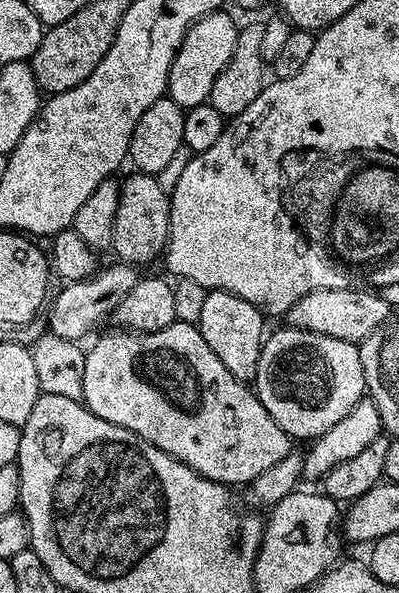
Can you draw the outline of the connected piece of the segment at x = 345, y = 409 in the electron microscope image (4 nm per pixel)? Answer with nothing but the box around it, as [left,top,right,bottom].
[253,330,367,439]

